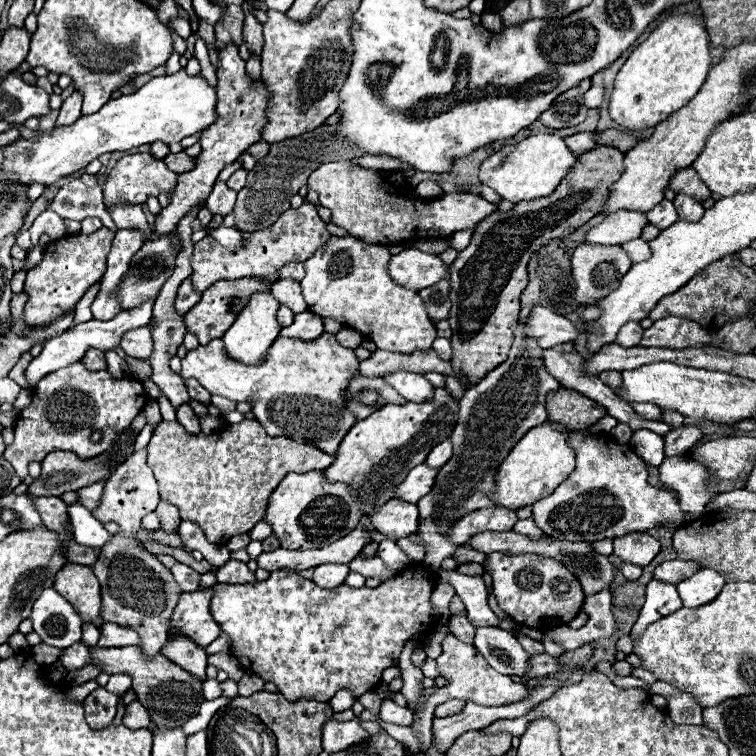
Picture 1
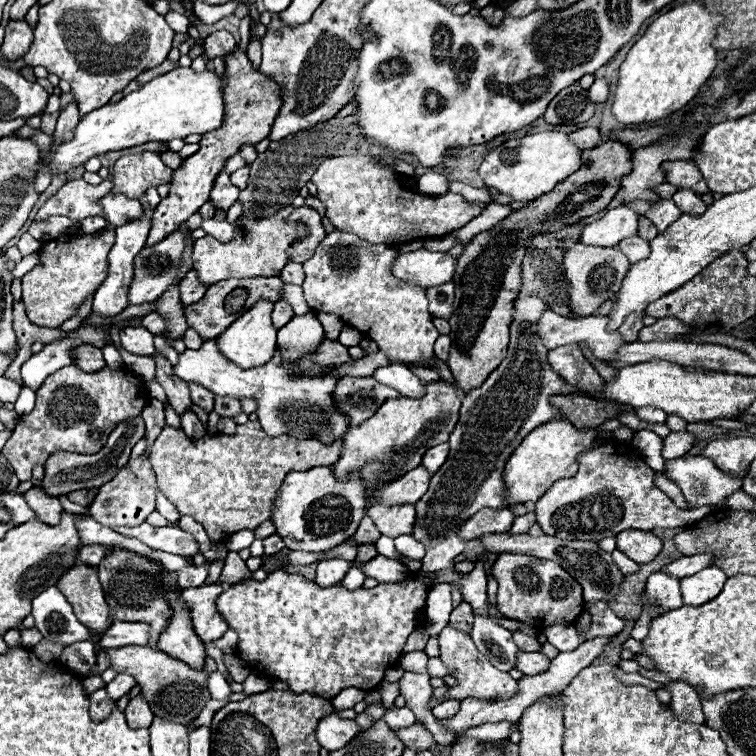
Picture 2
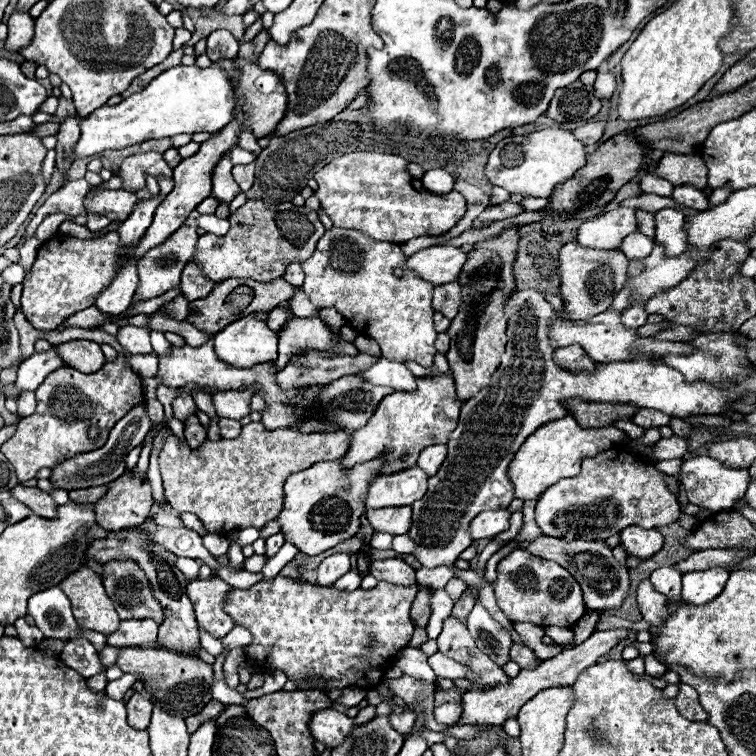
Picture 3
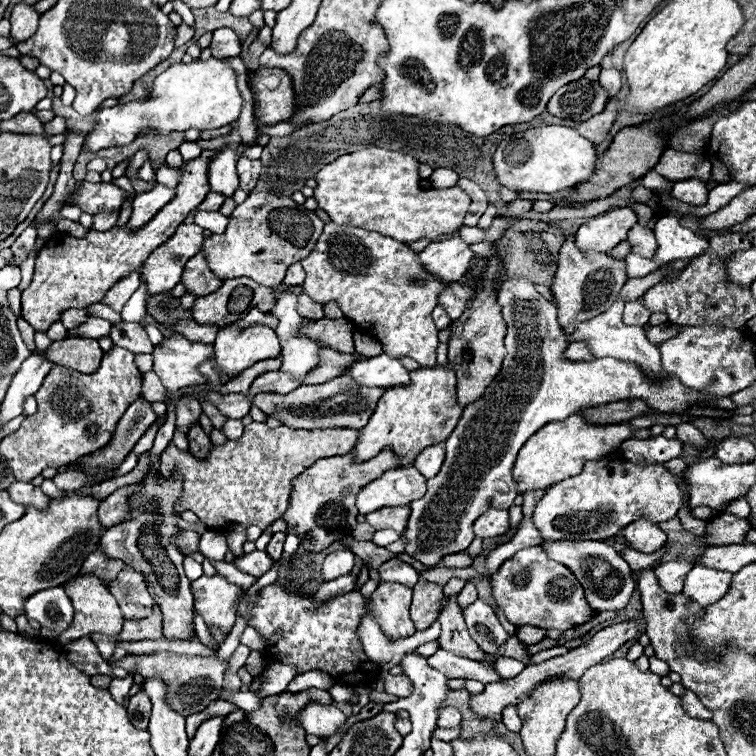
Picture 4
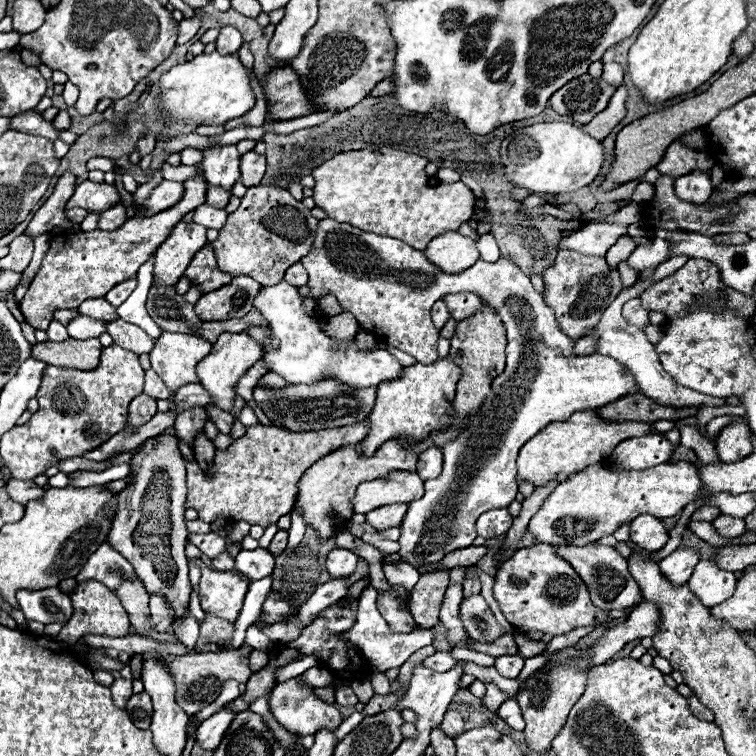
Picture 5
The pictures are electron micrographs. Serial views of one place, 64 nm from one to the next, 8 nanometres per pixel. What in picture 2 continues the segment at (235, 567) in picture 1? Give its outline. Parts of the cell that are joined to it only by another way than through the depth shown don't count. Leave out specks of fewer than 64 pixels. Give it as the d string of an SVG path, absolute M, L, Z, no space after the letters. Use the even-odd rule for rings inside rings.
M228 552L228 558L226 558L224 568L222 568L220 582L224 582L224 584L236 584L236 582L248 580L250 574L252 572L246 568L244 560L236 552Z

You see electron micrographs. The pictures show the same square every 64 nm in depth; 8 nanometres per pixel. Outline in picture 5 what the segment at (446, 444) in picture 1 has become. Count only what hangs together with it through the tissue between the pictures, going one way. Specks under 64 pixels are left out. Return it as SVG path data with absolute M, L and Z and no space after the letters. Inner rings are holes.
M428 448L418 456L416 472L420 472L422 480L428 480L432 476L438 476L442 468L442 448Z

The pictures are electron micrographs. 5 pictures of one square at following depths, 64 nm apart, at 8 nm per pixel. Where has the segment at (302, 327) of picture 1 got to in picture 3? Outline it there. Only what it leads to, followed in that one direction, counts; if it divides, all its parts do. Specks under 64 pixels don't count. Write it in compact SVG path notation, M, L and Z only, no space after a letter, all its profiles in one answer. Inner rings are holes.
M294 318L278 332L276 368L284 368L296 350L336 350L348 356L358 354L358 348L354 344L342 342L340 336L332 336L320 318Z

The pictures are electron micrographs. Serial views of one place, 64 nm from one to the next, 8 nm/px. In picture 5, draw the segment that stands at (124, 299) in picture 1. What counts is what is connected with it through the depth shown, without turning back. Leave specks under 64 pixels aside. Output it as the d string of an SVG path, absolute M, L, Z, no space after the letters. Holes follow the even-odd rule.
M180 222L154 254L154 286L174 286L188 268L192 256L208 244L206 230L194 222Z

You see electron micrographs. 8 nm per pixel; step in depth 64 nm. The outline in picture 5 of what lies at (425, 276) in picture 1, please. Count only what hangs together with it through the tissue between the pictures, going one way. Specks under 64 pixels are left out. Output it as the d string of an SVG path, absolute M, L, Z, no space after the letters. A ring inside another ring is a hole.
M446 232L442 236L436 236L424 250L424 256L430 264L446 274L460 274L480 260L476 242L458 232Z

